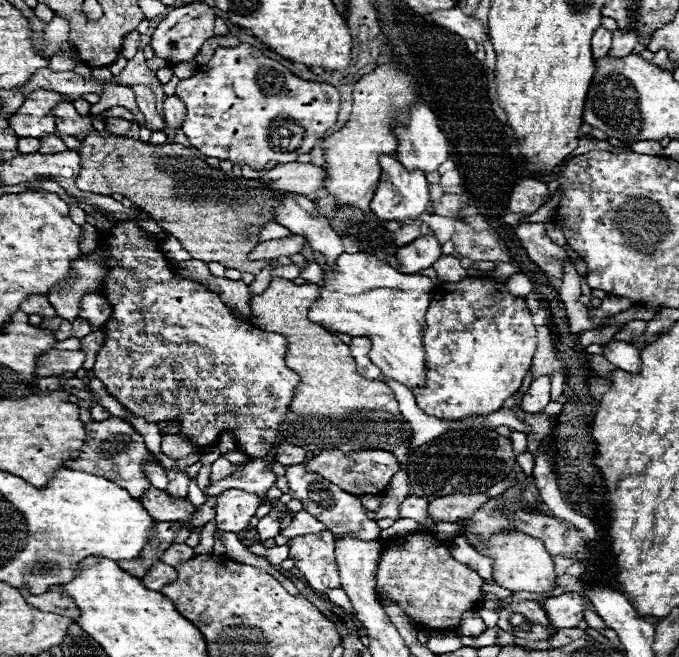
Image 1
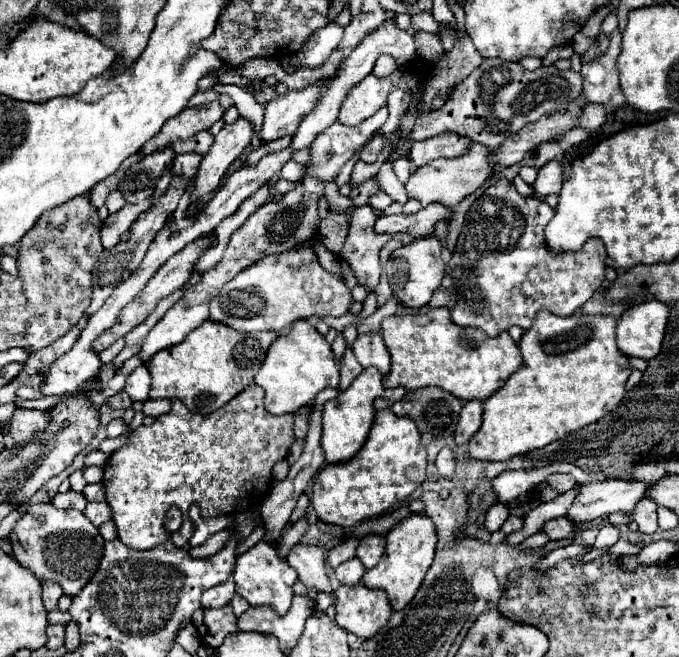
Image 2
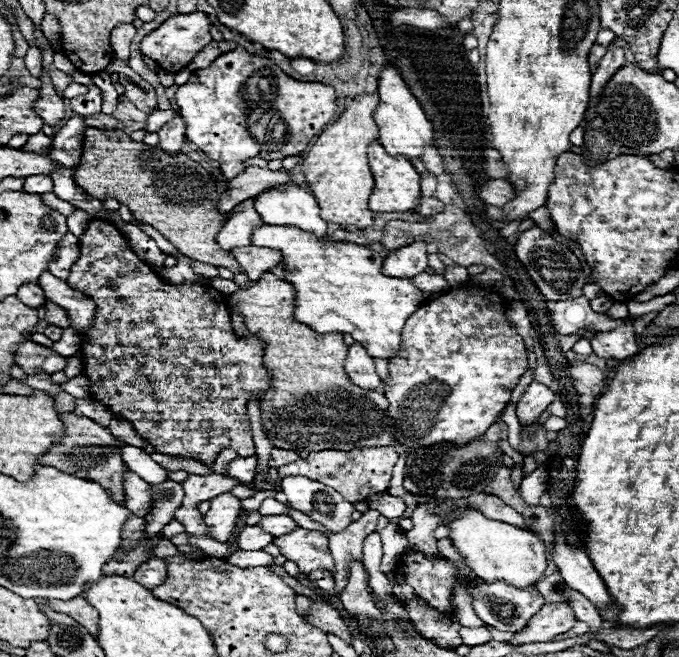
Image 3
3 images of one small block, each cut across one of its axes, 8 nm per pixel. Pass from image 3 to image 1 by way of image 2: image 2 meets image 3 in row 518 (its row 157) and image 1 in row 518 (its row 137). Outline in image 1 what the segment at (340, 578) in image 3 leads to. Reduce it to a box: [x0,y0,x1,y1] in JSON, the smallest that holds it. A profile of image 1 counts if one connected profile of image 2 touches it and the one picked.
[374,470,412,520]

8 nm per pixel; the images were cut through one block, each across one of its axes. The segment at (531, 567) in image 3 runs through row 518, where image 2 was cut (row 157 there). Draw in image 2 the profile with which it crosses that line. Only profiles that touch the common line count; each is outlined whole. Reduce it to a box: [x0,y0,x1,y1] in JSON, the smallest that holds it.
[406,142,494,206]

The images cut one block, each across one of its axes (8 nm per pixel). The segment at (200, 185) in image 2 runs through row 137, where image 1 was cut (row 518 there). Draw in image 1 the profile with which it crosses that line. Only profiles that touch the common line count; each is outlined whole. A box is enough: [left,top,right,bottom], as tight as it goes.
[216,490,264,532]

